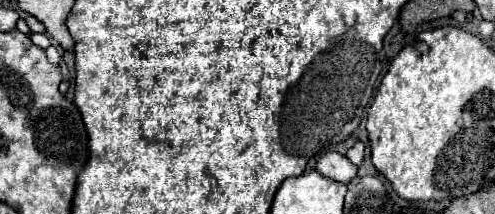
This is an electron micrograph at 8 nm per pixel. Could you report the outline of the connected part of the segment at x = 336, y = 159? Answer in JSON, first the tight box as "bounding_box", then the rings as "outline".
{"bounding_box":[317,153,357,183],"outline":[[[327,153],[317,161],[317,171],[339,183],[349,183],[357,177],[357,167],[341,153]]]}

